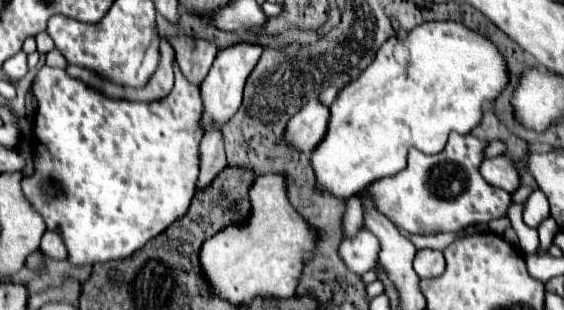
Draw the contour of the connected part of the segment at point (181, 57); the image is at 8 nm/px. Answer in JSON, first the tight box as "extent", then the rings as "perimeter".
{"extent":[168,37,218,83],"perimeter":[[[168,37],[168,43],[176,51],[178,65],[190,83],[202,83],[212,67],[212,61],[218,53],[216,45],[206,39],[194,37]]]}

